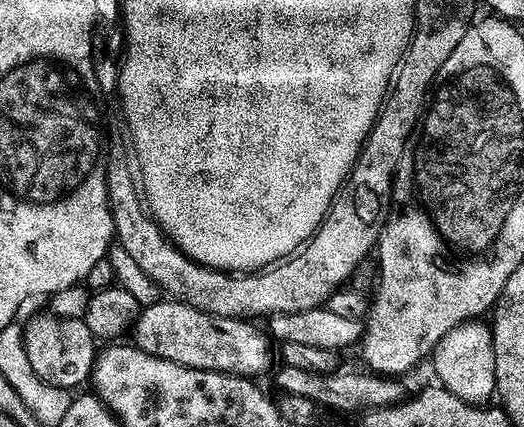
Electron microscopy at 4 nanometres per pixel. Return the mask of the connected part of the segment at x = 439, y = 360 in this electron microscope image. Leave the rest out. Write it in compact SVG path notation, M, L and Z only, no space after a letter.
M471 319L457 325L438 341L432 354L434 373L438 376L437 384L462 401L477 407L489 402L486 400L493 398L496 393L494 334L489 324L481 325L482 323L481 320Z

